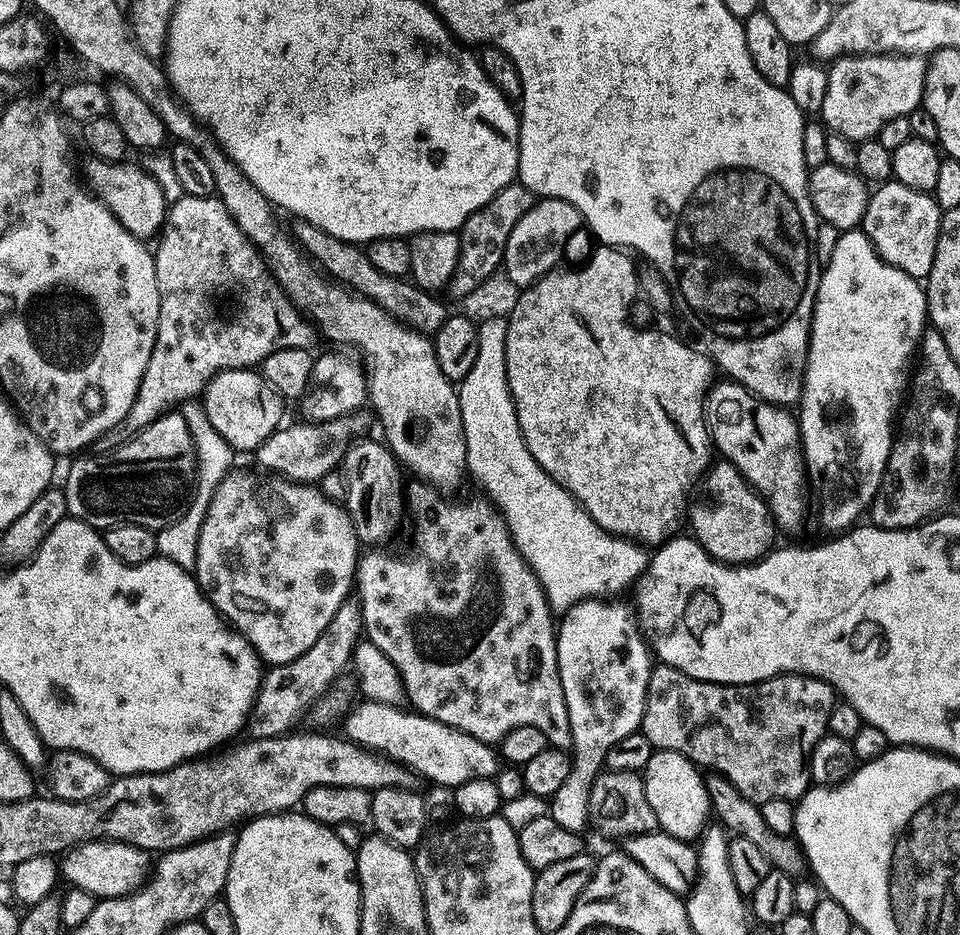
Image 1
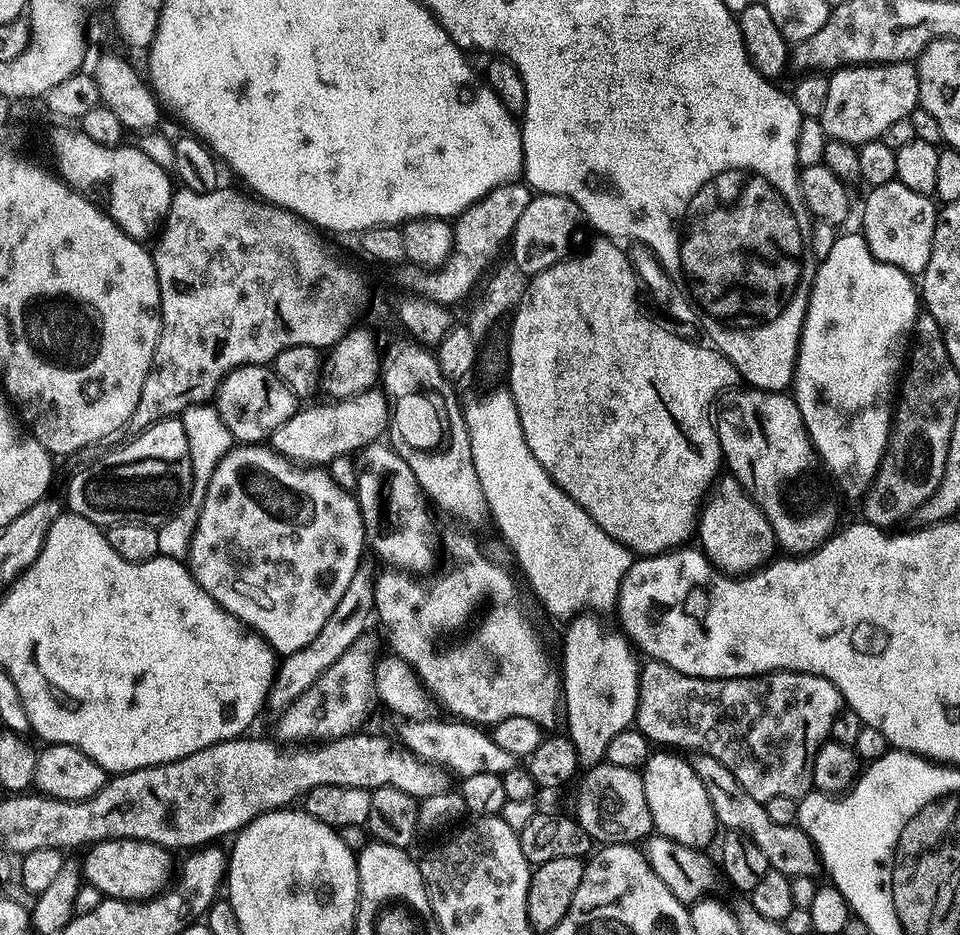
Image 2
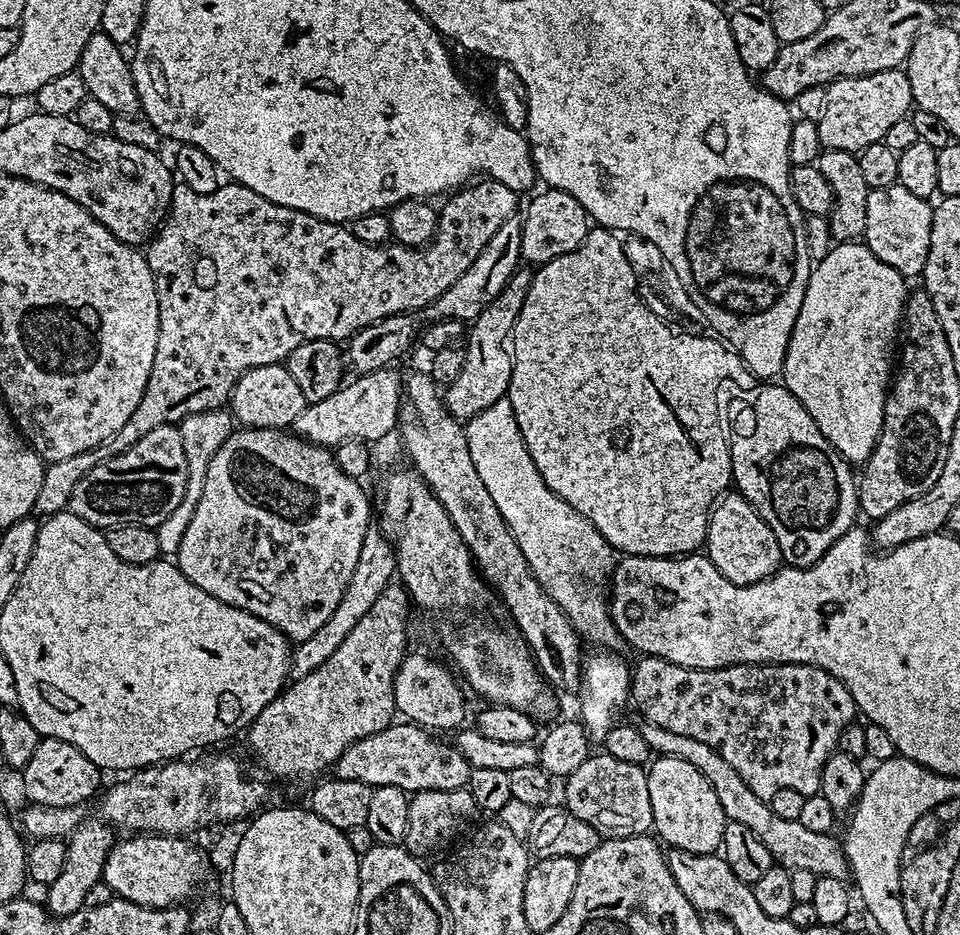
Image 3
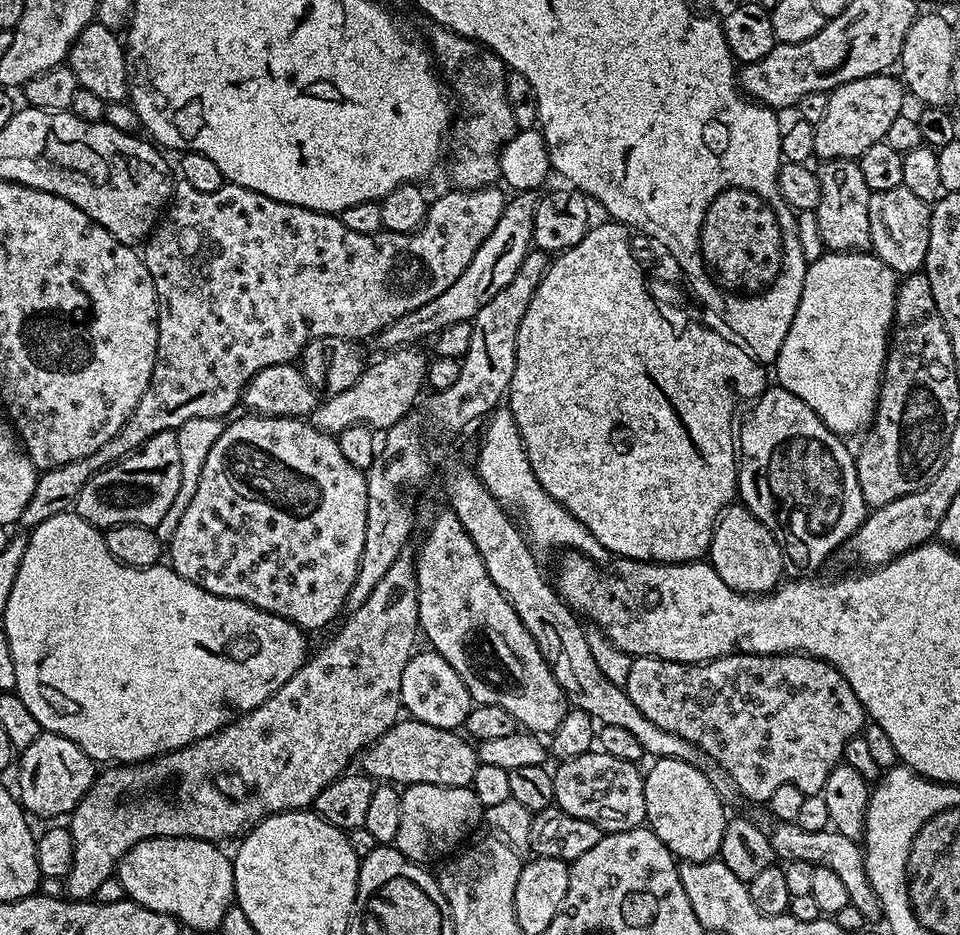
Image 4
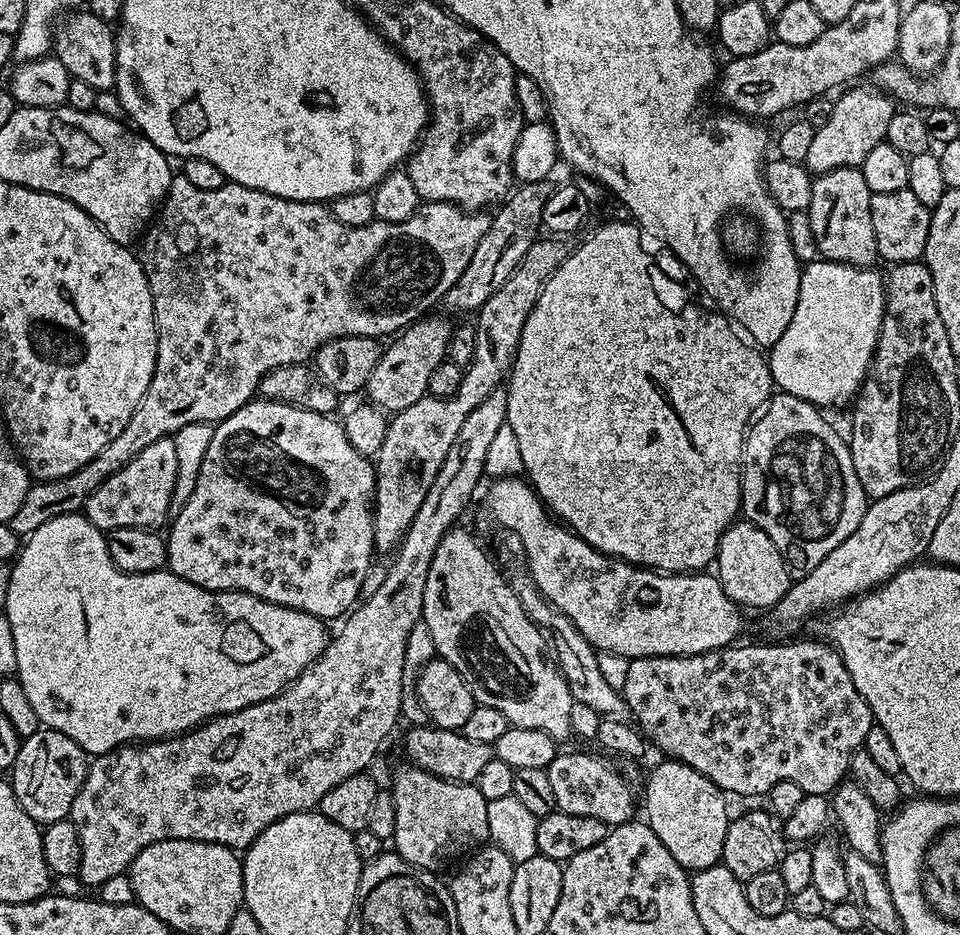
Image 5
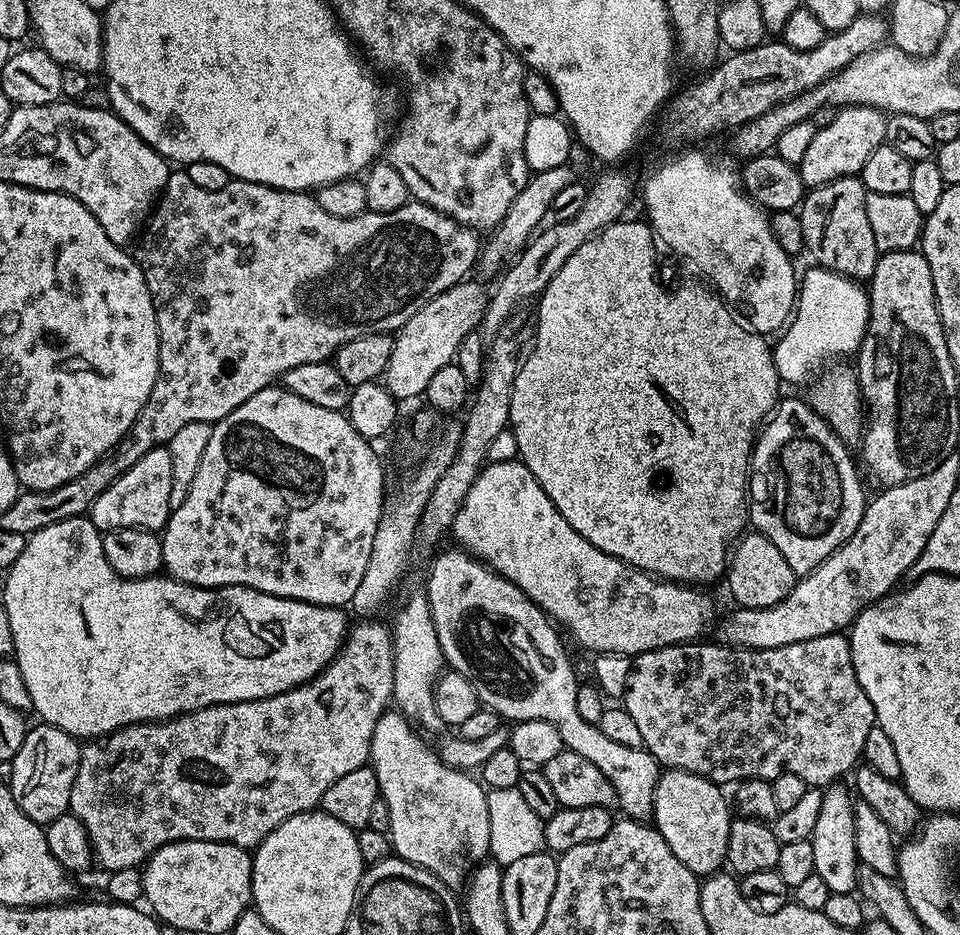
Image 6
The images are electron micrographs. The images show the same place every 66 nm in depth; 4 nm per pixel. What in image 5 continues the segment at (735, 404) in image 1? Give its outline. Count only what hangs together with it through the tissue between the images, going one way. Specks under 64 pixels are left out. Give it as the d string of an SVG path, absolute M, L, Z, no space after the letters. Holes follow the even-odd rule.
M777 391L769 399L763 411L749 423L744 434L744 455L742 457L742 471L740 473L740 507L746 519L751 524L757 524L768 535L770 542L774 542L774 546L778 546L778 550L788 564L789 569L793 573L797 572L796 574L803 574L814 570L814 566L818 566L818 562L822 562L822 558L826 558L826 554L830 554L830 550L834 550L834 546L846 542L846 538L850 538L850 534L854 534L854 530L858 530L858 522L862 522L862 514L867 510L870 503L862 490L862 482L858 482L858 474L854 474L854 462L852 461L852 449L849 441L845 437L843 440L824 421L824 416L825 413L817 408L816 405L806 402L802 398L794 398L794 394Z

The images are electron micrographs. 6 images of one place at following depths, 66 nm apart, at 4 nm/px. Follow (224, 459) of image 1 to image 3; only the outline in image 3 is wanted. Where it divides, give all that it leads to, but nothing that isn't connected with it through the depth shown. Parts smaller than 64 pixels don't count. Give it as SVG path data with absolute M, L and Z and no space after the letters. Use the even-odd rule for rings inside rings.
M211 408L202 410L198 414L190 414L180 421L178 427L182 434L182 450L186 454L186 494L182 494L182 502L178 502L174 514L170 514L166 522L155 528L160 555L164 558L175 557L176 551L182 546L182 534L186 532L186 526L190 524L190 518L198 508L198 498L202 498L202 490L206 486L206 470L210 470L210 462L214 454L218 454L222 442L230 438L234 430L234 417L231 411L224 408Z

